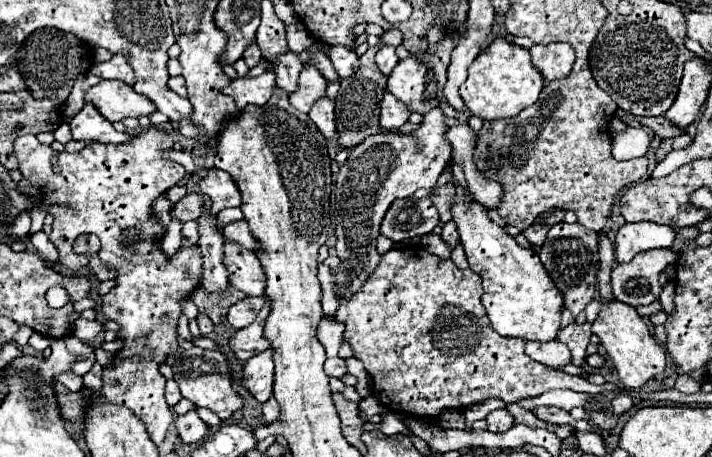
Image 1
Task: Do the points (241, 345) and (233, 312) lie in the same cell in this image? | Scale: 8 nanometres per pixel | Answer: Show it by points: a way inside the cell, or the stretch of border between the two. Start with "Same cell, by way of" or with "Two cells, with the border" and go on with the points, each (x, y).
Two cells, with the border (236, 330), (243, 329), (244, 327), (248, 327), (248, 325), (251, 325), (256, 320), (256, 317), (258, 316), (260, 309), (262, 309), (267, 300)

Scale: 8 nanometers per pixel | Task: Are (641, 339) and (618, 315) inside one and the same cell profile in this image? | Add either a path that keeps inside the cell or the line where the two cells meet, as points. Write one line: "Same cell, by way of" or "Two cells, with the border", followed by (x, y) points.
Same cell, by way of (627, 332)

